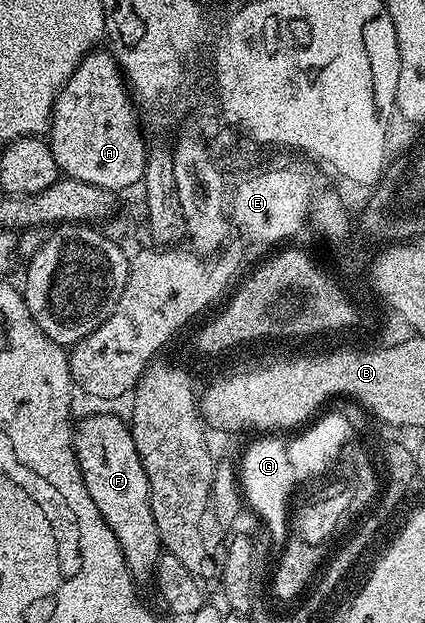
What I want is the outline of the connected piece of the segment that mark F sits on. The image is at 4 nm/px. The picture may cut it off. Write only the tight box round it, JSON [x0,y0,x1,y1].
[73,413,162,579]

